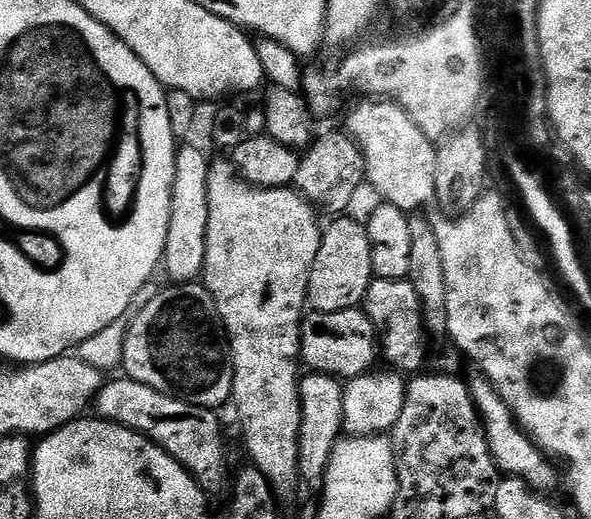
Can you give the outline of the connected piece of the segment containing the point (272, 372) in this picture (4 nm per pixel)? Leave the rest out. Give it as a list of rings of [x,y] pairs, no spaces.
[[[214,160],[209,166],[207,179],[207,199],[209,200],[209,218],[207,219],[207,239],[205,240],[205,267],[203,284],[205,290],[217,308],[217,316],[221,318],[222,326],[229,343],[229,355],[233,358],[233,395],[231,405],[237,408],[237,421],[241,424],[241,437],[245,440],[245,449],[249,452],[248,460],[267,479],[273,489],[273,495],[278,502],[293,501],[297,497],[297,488],[302,488],[303,482],[299,475],[299,427],[301,426],[301,386],[299,384],[298,358],[301,356],[301,322],[307,309],[307,294],[309,291],[309,272],[315,263],[315,255],[319,255],[319,243],[323,232],[322,222],[317,222],[318,210],[310,205],[296,188],[282,187],[279,189],[262,189],[250,185],[240,176],[232,162]]]

